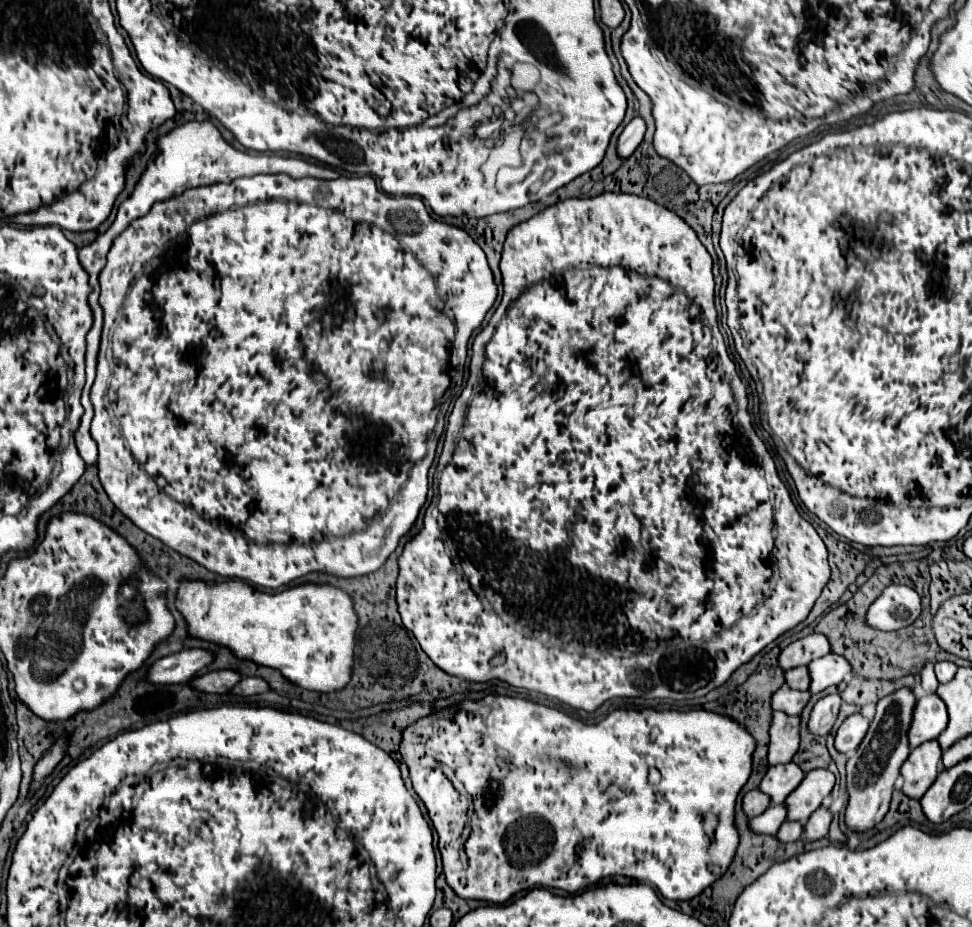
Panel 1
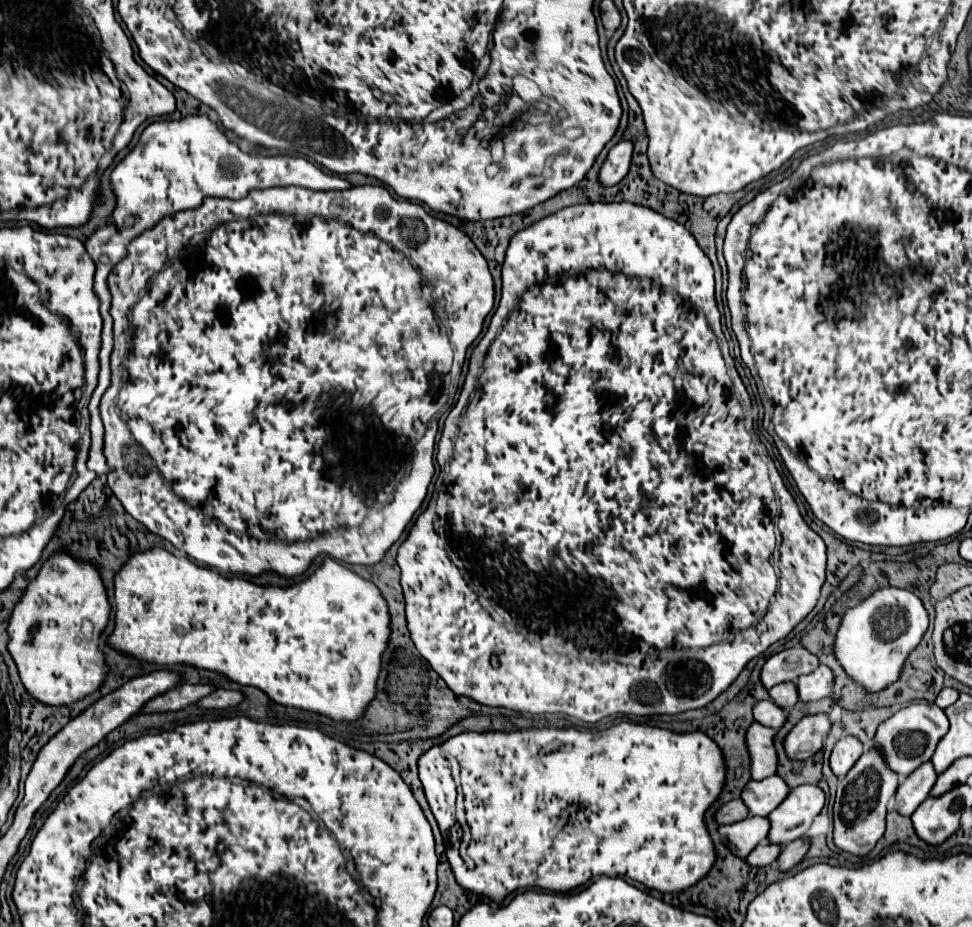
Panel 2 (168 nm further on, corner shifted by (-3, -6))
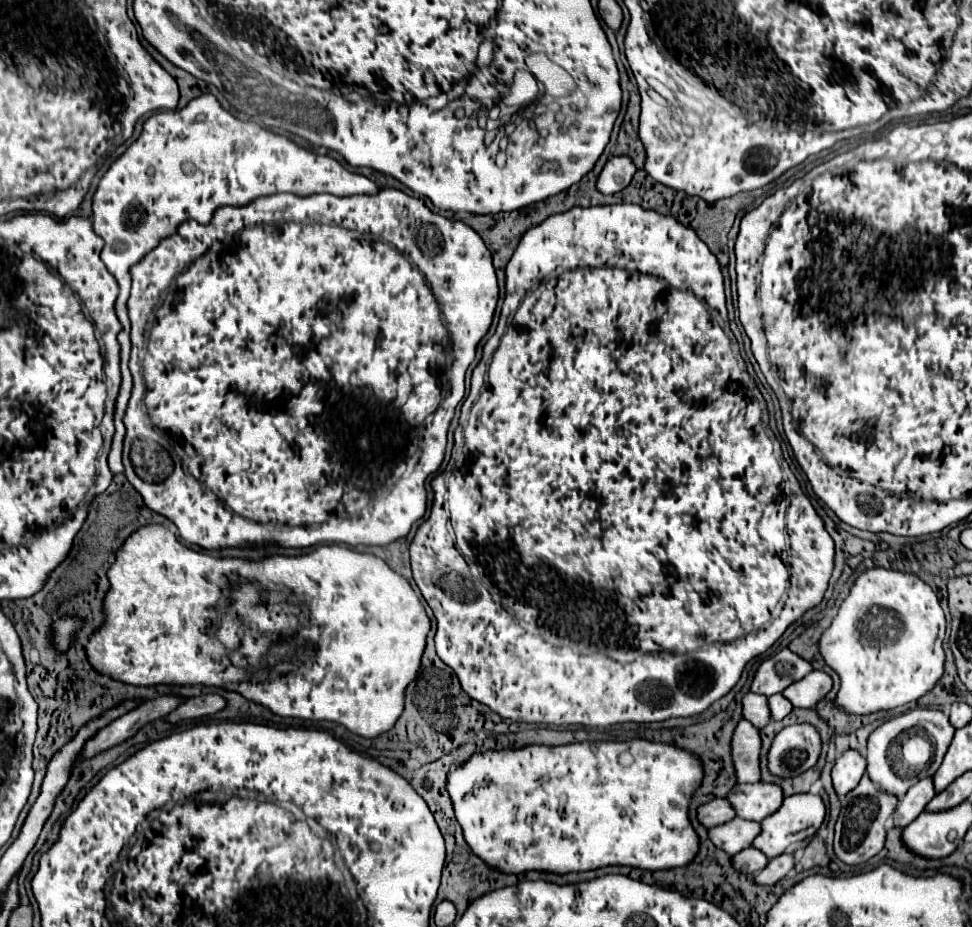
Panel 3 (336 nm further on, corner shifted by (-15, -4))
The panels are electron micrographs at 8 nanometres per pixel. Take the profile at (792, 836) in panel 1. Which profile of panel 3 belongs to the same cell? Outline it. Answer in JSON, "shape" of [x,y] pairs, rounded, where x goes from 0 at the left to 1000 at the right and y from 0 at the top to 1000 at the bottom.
{"shape":[[[767,915],[765,919],[759,919],[757,923],[753,923],[755,936],[765,943],[780,943],[788,936],[790,930],[792,930],[792,926],[786,919],[782,919],[780,915]]]}

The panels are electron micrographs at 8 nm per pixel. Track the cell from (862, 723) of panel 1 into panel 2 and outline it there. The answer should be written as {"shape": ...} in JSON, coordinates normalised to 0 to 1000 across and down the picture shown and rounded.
{"shape":[[[868,794],[860,800],[856,813],[854,813],[854,828],[858,837],[866,839],[872,835],[872,831],[881,824],[881,820],[887,816],[889,807],[887,800],[879,794]]]}

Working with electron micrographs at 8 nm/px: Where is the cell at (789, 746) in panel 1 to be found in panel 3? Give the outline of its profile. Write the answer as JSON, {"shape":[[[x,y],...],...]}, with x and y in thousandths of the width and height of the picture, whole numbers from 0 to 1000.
{"shape":[[[761,777],[761,783],[755,790],[755,803],[753,803],[759,844],[782,844],[784,839],[782,809],[784,809],[782,785],[772,781],[770,777]]]}

